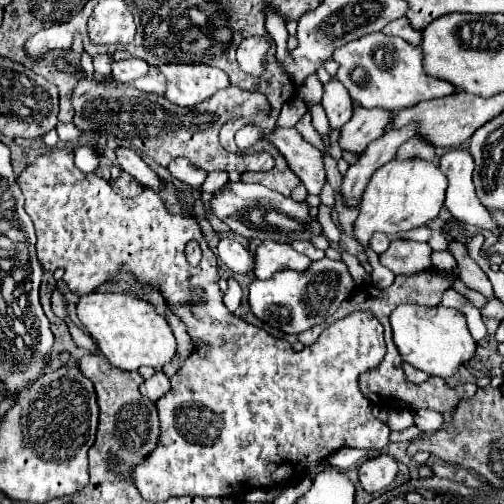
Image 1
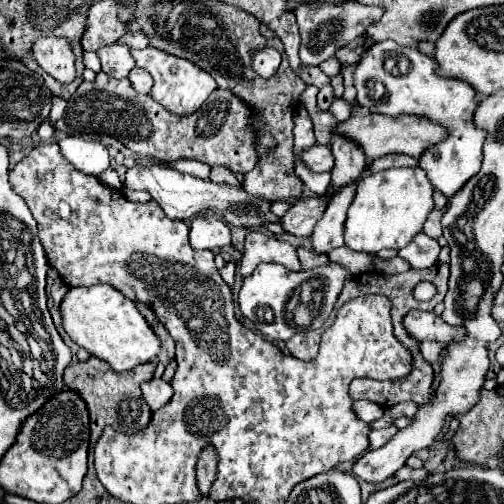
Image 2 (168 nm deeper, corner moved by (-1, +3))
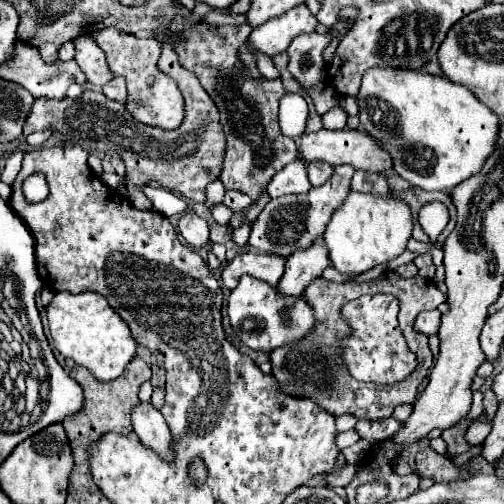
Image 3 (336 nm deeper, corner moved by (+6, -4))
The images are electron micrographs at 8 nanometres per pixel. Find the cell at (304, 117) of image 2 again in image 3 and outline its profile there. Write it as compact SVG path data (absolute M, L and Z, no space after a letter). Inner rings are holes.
M294 159L292 163L288 163L288 167L278 171L276 177L268 183L268 193L270 197L276 199L288 193L308 193L310 187L312 185L308 183L308 173L304 163Z

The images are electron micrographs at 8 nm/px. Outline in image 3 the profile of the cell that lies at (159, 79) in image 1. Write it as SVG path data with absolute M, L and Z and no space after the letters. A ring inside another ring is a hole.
M114 77L110 79L106 85L104 85L104 95L112 101L120 101L124 103L126 101L126 81L124 77Z

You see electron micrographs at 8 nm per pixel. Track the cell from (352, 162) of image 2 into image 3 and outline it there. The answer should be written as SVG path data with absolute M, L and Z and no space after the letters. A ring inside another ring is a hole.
M334 167L334 175L324 187L312 187L306 195L284 195L280 199L272 199L258 219L252 225L250 231L250 247L278 255L278 257L288 257L298 249L308 249L312 243L324 235L324 229L332 217L332 213L344 203L344 199L350 193L350 179L354 175L353 167Z

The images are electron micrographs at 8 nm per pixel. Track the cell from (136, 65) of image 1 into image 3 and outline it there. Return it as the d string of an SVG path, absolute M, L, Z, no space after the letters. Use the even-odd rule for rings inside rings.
M80 35L74 41L74 61L80 65L80 69L86 73L88 83L102 87L112 79L112 73L108 71L108 63L104 59L104 51L96 47L92 41L92 35Z

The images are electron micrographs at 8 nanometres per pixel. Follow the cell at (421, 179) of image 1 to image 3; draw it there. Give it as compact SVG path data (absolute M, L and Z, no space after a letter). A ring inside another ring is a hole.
M352 191L346 197L344 205L334 211L322 239L324 245L328 247L330 263L340 273L360 275L404 253L410 235L412 235L412 215L408 207L404 207L404 203L392 199L390 195L376 197L376 195L360 195Z

